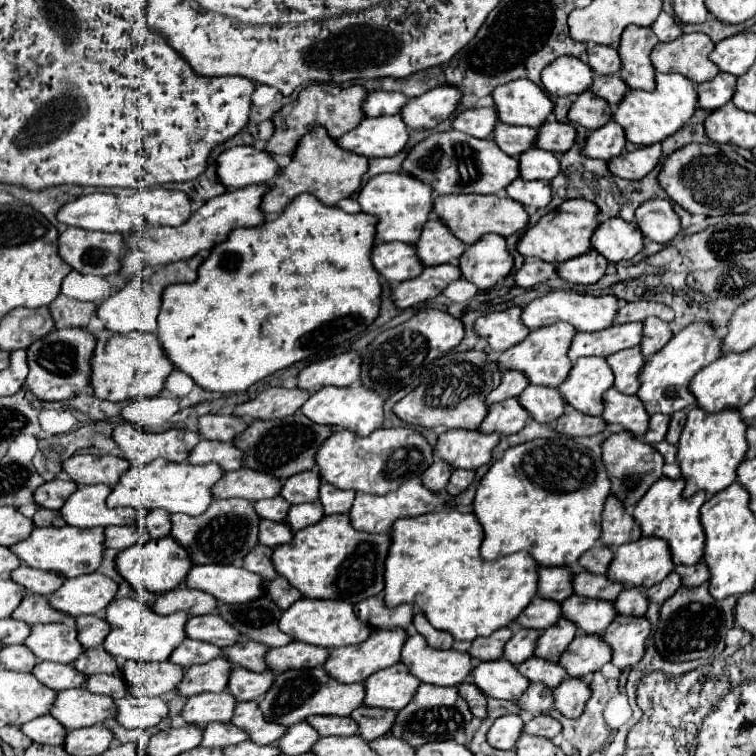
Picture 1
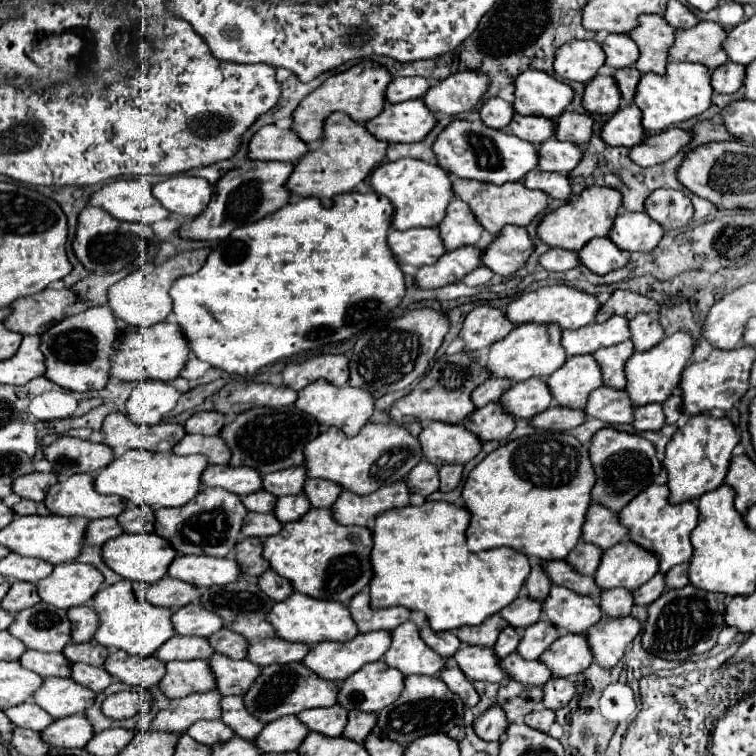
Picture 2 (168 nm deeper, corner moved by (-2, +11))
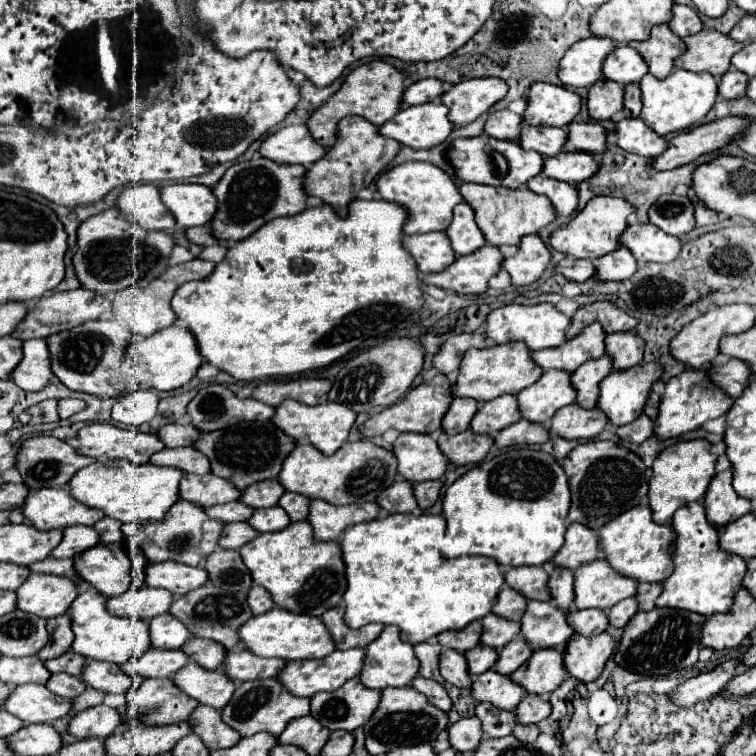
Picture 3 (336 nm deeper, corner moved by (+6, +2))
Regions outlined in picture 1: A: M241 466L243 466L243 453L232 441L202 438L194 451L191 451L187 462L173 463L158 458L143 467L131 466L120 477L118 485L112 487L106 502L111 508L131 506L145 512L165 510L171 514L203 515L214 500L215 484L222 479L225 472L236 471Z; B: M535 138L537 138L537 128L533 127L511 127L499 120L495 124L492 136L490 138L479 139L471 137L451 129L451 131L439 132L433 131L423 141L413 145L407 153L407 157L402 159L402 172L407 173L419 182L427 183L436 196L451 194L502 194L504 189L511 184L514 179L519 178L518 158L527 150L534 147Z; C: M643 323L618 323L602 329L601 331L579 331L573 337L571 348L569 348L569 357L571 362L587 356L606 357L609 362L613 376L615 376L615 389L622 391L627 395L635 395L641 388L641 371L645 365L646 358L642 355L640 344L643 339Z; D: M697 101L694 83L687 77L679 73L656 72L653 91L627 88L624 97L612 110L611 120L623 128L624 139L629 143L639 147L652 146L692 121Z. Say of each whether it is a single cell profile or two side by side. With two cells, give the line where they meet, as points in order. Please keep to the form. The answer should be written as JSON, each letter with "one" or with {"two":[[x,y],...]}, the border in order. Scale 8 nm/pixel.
{"A":{"two":[[188,460],[195,464],[214,462],[225,471]]},"B":{"two":[[491,136],[492,140],[506,154],[517,160]]},"C":{"two":[[639,346],[623,348],[606,357]]},"D":"one"}

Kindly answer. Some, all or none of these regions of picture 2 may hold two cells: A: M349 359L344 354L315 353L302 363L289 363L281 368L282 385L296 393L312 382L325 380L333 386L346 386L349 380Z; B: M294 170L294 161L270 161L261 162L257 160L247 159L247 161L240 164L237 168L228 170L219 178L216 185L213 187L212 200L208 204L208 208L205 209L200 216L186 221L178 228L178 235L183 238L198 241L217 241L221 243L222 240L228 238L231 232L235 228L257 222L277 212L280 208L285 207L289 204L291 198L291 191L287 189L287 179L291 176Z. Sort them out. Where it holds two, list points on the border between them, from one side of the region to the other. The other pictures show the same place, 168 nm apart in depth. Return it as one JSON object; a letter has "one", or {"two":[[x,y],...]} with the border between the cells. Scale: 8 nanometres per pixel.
{"A":"one","B":"one"}

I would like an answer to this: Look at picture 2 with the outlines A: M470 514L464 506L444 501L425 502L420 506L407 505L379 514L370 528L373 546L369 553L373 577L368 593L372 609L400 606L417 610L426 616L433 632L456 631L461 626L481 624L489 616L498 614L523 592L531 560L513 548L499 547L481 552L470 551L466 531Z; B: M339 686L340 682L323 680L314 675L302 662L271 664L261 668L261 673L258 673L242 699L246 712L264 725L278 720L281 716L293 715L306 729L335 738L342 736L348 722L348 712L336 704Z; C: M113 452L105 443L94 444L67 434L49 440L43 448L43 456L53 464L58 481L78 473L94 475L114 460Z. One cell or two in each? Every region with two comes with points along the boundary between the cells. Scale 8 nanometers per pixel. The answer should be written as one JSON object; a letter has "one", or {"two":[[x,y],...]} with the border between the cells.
{"A":"one","B":{"two":[[335,704],[307,708],[295,715]]},"C":"one"}

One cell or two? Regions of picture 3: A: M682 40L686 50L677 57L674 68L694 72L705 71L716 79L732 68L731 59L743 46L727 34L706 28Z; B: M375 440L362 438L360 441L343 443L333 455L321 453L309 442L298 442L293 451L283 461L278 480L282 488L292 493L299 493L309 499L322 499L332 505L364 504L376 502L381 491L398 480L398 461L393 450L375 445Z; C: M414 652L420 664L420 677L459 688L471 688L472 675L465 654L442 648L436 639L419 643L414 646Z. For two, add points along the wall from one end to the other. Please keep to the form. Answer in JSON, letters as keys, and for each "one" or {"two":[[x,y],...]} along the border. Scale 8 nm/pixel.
{"A":"one","B":"one","C":{"two":[[442,648],[440,650],[438,667],[441,676],[446,681]]}}

